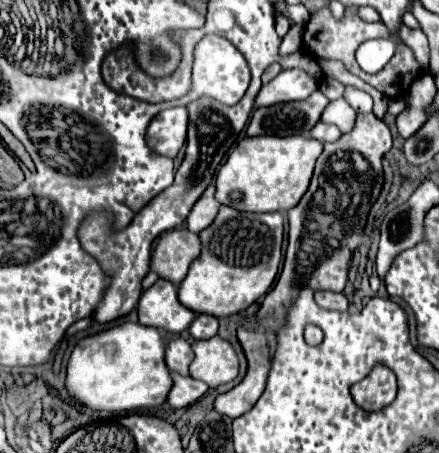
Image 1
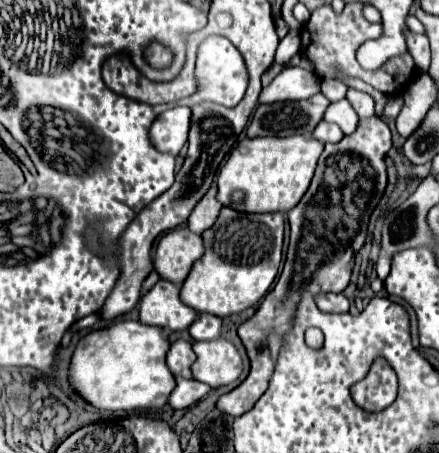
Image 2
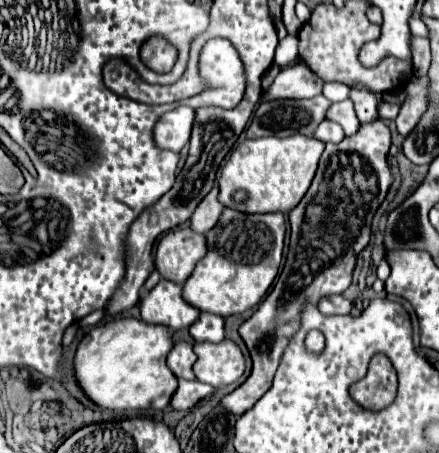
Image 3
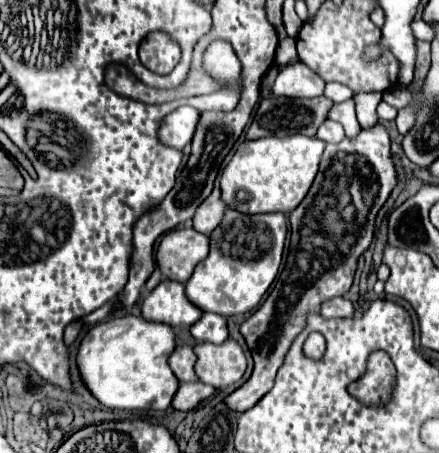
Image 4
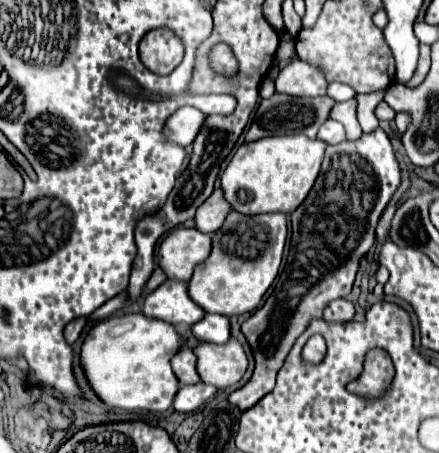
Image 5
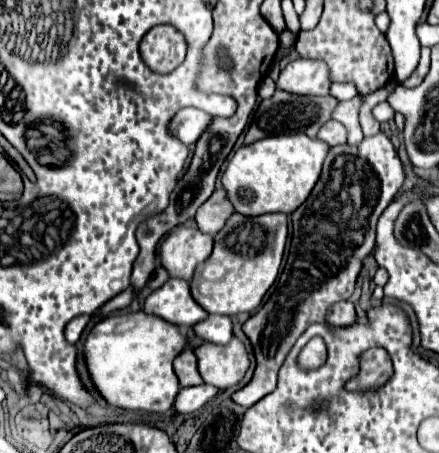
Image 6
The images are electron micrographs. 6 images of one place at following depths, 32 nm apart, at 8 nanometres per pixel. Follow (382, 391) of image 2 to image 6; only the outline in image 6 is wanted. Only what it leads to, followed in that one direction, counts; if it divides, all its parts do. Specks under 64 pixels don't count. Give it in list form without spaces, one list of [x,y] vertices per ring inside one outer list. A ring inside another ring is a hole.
[[[372,348],[370,352],[366,352],[362,356],[362,362],[360,362],[360,374],[354,376],[348,384],[346,384],[346,390],[352,390],[352,392],[374,392],[376,388],[384,386],[390,376],[392,376],[392,360],[388,356],[386,350],[382,348]]]

